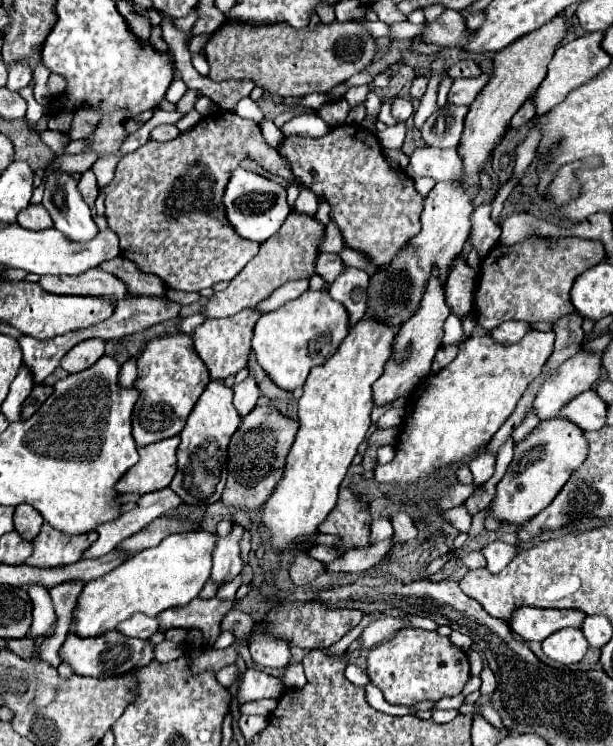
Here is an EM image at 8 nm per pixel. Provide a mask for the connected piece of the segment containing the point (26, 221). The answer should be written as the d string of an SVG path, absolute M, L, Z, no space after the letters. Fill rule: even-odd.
M29 205L25 207L19 217L17 217L17 223L29 231L41 231L41 229L49 229L53 227L51 223L51 217L47 213L47 209L43 205Z

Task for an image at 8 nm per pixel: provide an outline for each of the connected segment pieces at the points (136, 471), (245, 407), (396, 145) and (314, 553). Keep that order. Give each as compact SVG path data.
M169 437L141 447L139 449L141 459L117 481L115 491L145 495L169 487L177 471L177 459L175 459L177 447L179 437Z
M249 375L243 383L235 385L235 387L233 387L233 391L235 391L233 405L235 405L235 409L239 411L239 415L241 415L241 417L245 417L245 415L255 407L257 399L259 399L257 383L255 383L255 379Z
M398 122L396 127L387 127L377 134L382 148L399 149L402 147L406 136L406 122Z
M317 545L317 547L313 547L313 549L309 551L309 555L311 555L313 559L321 561L321 563L331 563L331 561L335 561L335 559L339 557L339 551L337 551L337 549L329 549L329 547L325 547L325 545Z

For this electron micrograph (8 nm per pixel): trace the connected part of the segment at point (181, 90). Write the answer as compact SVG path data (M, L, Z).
M175 79L175 81L171 83L171 87L167 89L165 98L170 103L177 103L177 101L185 95L185 91L187 91L187 85L183 83L183 79Z

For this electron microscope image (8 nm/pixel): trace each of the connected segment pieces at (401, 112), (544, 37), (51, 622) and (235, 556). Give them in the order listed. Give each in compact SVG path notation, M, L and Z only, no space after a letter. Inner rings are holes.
M397 97L395 99L395 103L393 103L393 117L397 119L397 121L407 121L411 115L413 115L413 105L411 105L411 101L409 99L401 99L401 97Z
M557 15L553 21L545 23L545 27L539 27L539 31L533 31L525 35L525 39L521 37L509 47L495 53L491 79L485 85L485 89L477 95L465 117L465 129L459 145L459 153L465 161L465 173L469 175L469 183L477 183L479 169L485 167L485 159L489 157L495 143L505 133L511 117L525 103L525 99L537 89L537 85L545 79L547 65L563 35L565 35L565 21L563 15Z
M39 585L29 587L29 597L33 601L31 637L39 639L39 637L45 637L45 633L55 627L57 617L55 617L55 611L53 611L53 603L49 599L49 591L45 587L39 587Z
M235 525L229 537L219 537L217 547L213 551L213 571L211 571L211 581L215 585L229 583L241 573L243 569L243 561L239 557L241 535L243 535L243 527Z

